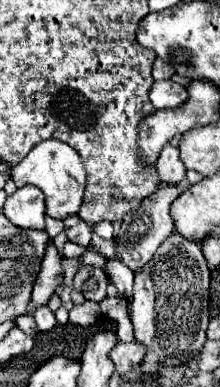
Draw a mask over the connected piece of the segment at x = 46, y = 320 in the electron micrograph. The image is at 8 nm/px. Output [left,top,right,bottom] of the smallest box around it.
[33,306,57,332]

